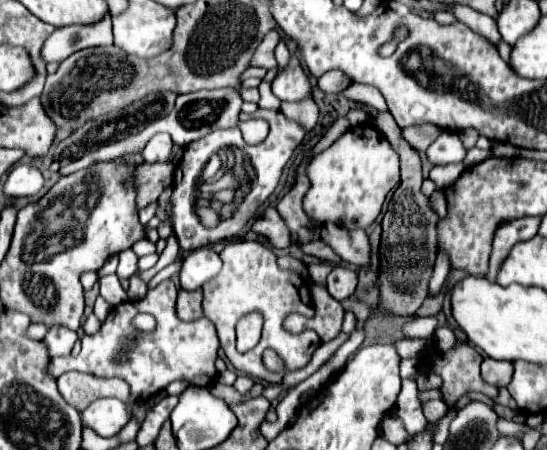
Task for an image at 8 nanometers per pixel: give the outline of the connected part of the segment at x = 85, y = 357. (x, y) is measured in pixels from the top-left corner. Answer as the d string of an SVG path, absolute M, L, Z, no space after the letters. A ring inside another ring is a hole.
M165 280L149 290L147 298L115 306L97 334L83 336L83 348L77 356L69 354L49 362L49 374L59 378L61 370L81 370L103 378L123 378L131 386L131 400L127 402L129 408L133 402L147 400L175 380L185 380L191 386L209 386L217 374L215 360L219 352L219 338L215 326L207 318L193 322L179 320L175 314L177 292L177 286L171 280ZM137 312L149 312L157 318L157 330L153 334L143 336L131 328L131 320Z

